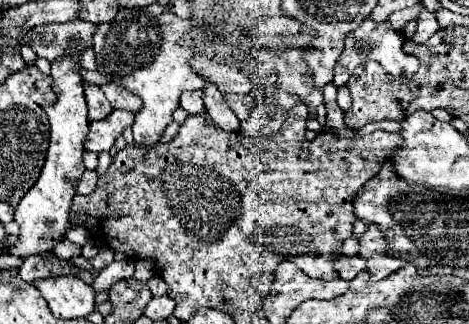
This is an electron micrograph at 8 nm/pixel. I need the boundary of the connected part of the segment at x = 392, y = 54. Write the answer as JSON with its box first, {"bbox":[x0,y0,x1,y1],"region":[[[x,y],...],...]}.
{"bbox":[334,18,420,87],"region":[[[368,18],[356,31],[352,31],[352,33],[346,37],[346,47],[344,47],[344,51],[342,51],[342,55],[340,55],[338,63],[336,63],[336,69],[334,69],[334,85],[336,85],[336,87],[346,85],[350,73],[352,73],[362,61],[368,61],[368,59],[380,63],[380,65],[386,69],[386,73],[390,73],[390,75],[394,75],[394,77],[412,77],[412,75],[418,71],[418,65],[420,65],[420,63],[418,63],[416,57],[404,53],[402,43],[404,43],[404,35],[394,29],[390,29],[390,27],[388,27],[388,21],[380,24],[380,27],[374,27],[374,23]]]}

